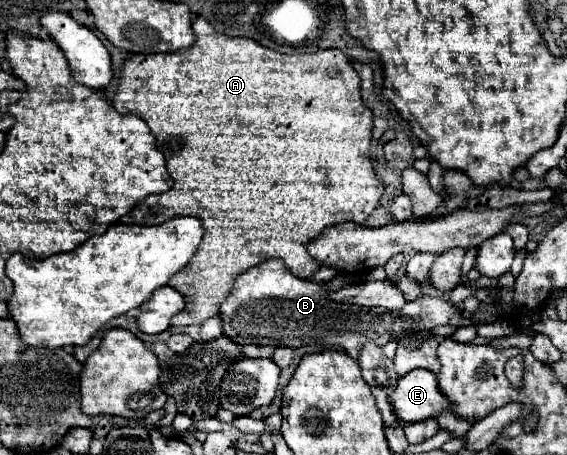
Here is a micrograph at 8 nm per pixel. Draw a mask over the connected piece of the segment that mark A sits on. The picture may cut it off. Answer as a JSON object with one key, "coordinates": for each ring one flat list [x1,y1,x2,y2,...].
{"coordinates":[[202,16,192,22,192,30,196,34,196,42,188,50,176,50,168,54,134,54,128,60,124,60,120,70,120,82,116,86,116,96,112,98,112,106,120,114,134,114,142,118,156,138,156,148,166,158,166,168,170,178,174,180,174,186,160,196,146,196,140,200,126,216,120,218,122,224,138,224,138,226,158,226,166,220,172,220,176,216,194,216,202,222,206,230,206,238,202,238,198,252,190,258,188,266,182,268,178,274,174,274,168,282,170,288,178,290,186,298,186,308,178,312,170,326,190,326,190,324,202,324,204,320,218,314,218,308,222,300,230,294,230,288,240,272,246,272,248,268,260,264,262,260,280,258,286,268,298,276,308,278,318,270,318,264,306,256,306,244,322,232,322,228,338,222,356,222,364,224,370,212,378,206,380,196,384,194,382,182,378,182,374,174,374,166,368,158,368,148,372,144,372,112,362,104,360,100,360,78,346,60,346,54,342,50,320,50,320,52,302,52,302,54,280,54,270,48,260,46,258,42,250,38,230,38,220,32,216,32]]}

